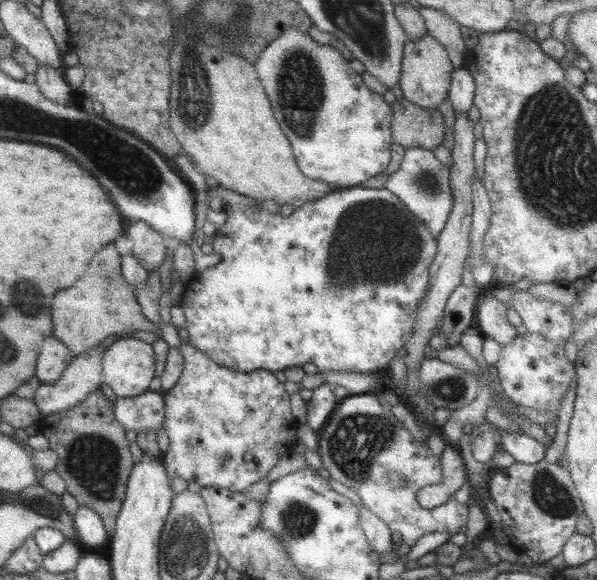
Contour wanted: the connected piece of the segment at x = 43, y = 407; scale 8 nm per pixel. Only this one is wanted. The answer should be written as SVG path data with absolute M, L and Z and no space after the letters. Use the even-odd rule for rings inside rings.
M97 344L89 352L74 356L67 368L61 372L62 376L55 383L41 383L33 391L33 398L31 399L35 402L37 410L39 410L38 421L42 417L53 414L53 412L69 410L69 408L81 402L87 396L87 393L99 390L99 386L104 380L102 376L102 354L101 344Z

